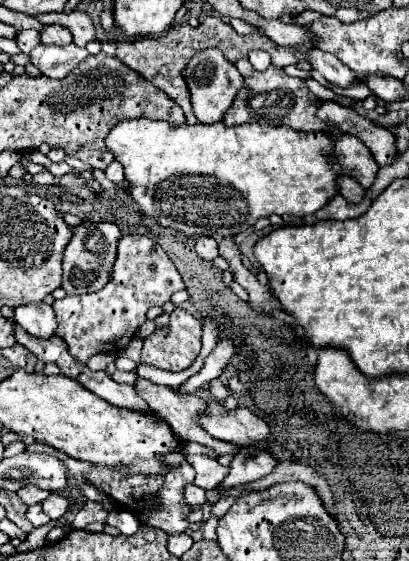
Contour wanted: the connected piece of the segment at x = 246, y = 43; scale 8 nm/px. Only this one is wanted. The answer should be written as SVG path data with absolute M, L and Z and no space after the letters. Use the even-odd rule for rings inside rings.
M206 16L204 22L198 28L192 28L188 22L172 26L168 32L164 32L162 36L150 38L132 38L132 40L124 40L118 42L118 50L116 50L116 58L120 58L126 66L130 66L132 70L140 72L148 82L152 82L156 88L160 88L168 94L182 110L186 116L186 124L196 124L196 116L192 114L192 102L190 102L190 92L188 86L182 76L180 70L184 70L184 64L188 64L188 60L192 58L192 52L200 52L204 48L220 48L224 52L224 56L228 56L228 60L238 60L238 58L246 58L250 50L266 50L268 40L260 34L248 34L248 36L240 36L234 32L234 28L226 22L222 22L220 18L214 16Z

